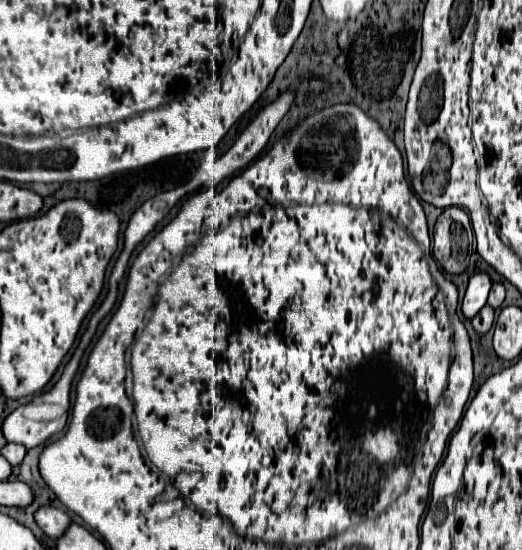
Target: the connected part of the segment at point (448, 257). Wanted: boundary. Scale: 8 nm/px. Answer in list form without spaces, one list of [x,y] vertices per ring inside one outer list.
[[[459,207],[445,209],[433,231],[433,257],[447,275],[461,275],[467,269],[473,227],[469,215]]]

